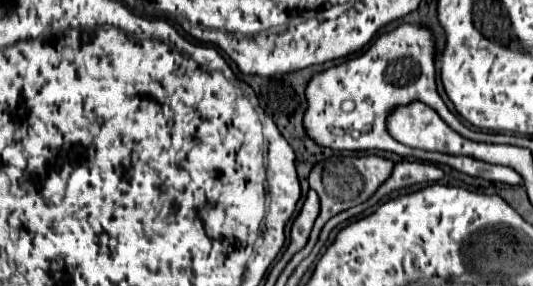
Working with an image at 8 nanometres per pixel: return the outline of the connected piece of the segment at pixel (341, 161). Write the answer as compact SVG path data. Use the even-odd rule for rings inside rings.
M333 155L333 157L317 163L313 167L311 175L309 175L309 185L311 185L311 189L317 191L317 195L321 199L321 213L319 213L319 219L313 225L313 231L311 231L309 239L317 239L323 225L333 215L337 215L341 211L347 211L347 209L351 209L355 205L365 203L379 189L379 185L383 185L391 177L393 167L395 167L393 161L377 157L377 155L363 155L363 157L357 157L357 155Z

